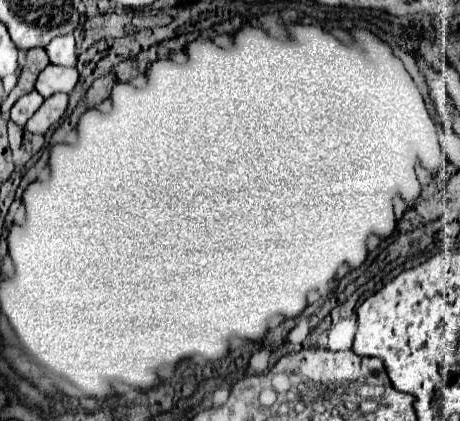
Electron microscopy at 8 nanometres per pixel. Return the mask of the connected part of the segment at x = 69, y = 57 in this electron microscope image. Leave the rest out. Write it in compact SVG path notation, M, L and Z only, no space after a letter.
M71 34L69 36L59 36L57 40L51 40L45 50L51 58L51 64L59 64L59 66L75 66L77 64L75 38Z

